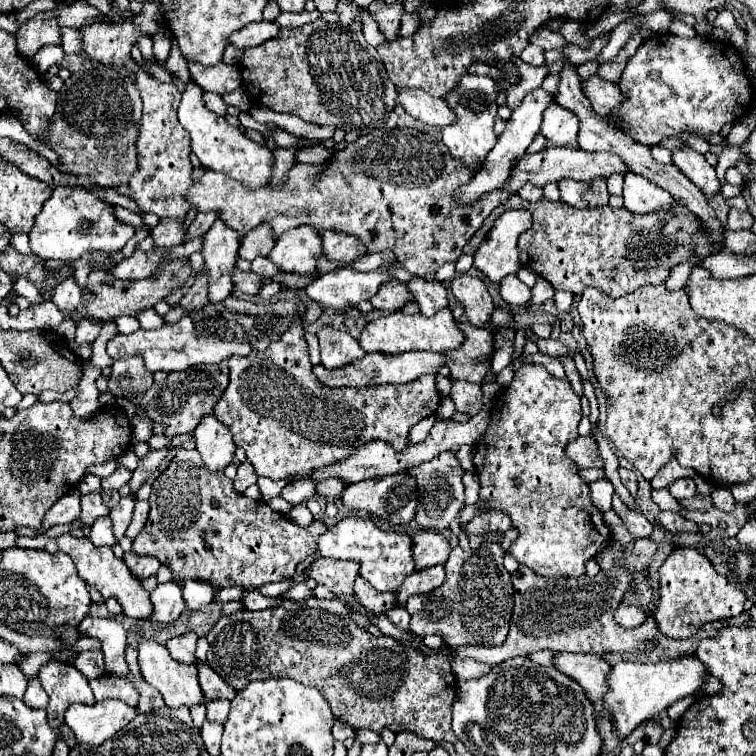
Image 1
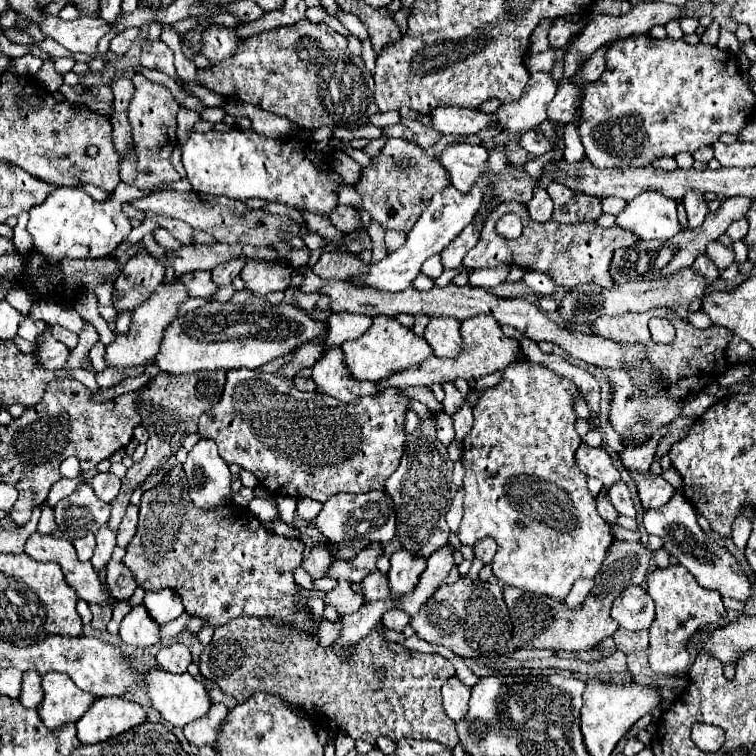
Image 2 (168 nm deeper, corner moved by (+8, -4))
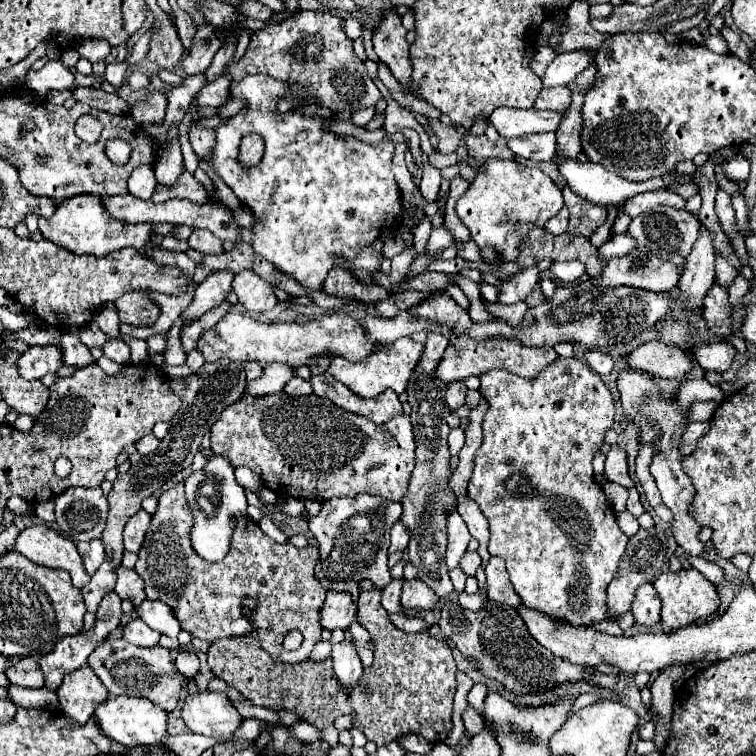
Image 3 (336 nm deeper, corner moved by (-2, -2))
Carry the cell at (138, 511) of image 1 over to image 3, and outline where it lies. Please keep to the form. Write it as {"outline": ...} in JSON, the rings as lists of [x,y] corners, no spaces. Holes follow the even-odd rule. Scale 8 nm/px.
{"outline":[[[144,510],[136,512],[126,522],[126,528],[124,528],[124,550],[130,550],[130,552],[138,552],[140,550],[148,524],[150,524],[150,514],[144,512]]]}

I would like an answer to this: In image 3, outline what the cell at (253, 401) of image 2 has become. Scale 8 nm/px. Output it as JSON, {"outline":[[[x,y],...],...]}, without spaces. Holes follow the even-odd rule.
{"outline":[[[284,392],[280,394],[272,394],[272,396],[260,396],[260,400],[252,400],[252,396],[244,394],[236,404],[230,404],[228,408],[224,408],[224,412],[220,414],[220,418],[212,424],[210,428],[212,432],[212,452],[218,452],[222,456],[226,456],[232,466],[246,466],[250,468],[254,474],[260,476],[262,484],[270,490],[274,490],[278,496],[282,498],[302,498],[302,500],[330,500],[336,496],[356,496],[360,492],[366,494],[374,494],[374,496],[382,496],[386,500],[400,500],[408,488],[408,480],[410,480],[410,472],[416,464],[414,458],[414,434],[412,434],[412,424],[410,418],[400,414],[392,420],[388,420],[386,424],[372,424],[372,420],[364,420],[364,416],[356,416],[354,412],[344,412],[342,408],[336,408],[336,404],[332,404],[330,400],[324,400],[322,396],[310,394],[310,396],[284,396]]]}

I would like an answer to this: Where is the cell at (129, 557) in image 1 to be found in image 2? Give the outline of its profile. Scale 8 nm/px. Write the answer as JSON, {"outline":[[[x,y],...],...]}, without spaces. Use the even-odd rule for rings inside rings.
{"outline":[[[110,560],[106,566],[106,582],[116,600],[128,600],[138,586],[130,570],[122,562],[114,562],[114,560]]]}

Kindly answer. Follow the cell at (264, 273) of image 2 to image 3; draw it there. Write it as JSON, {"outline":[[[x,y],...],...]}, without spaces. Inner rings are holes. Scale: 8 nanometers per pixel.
{"outline":[[[252,270],[238,272],[232,282],[232,288],[238,294],[238,302],[246,308],[246,312],[264,312],[272,310],[278,304],[274,284],[268,284]]]}

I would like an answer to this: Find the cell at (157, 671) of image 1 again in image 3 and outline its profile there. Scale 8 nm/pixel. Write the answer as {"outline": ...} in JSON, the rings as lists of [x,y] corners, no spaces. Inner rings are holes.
{"outline":[[[198,690],[188,694],[180,714],[192,732],[214,738],[230,736],[242,722],[242,716],[236,712],[228,696],[224,692],[212,690]]]}

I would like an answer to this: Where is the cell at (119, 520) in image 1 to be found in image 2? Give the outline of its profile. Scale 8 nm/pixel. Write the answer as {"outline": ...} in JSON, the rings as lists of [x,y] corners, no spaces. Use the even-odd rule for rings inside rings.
{"outline":[[[102,526],[102,530],[98,530],[98,534],[96,534],[96,550],[92,556],[92,564],[98,574],[112,558],[114,548],[116,548],[116,532],[110,532],[110,528]]]}

